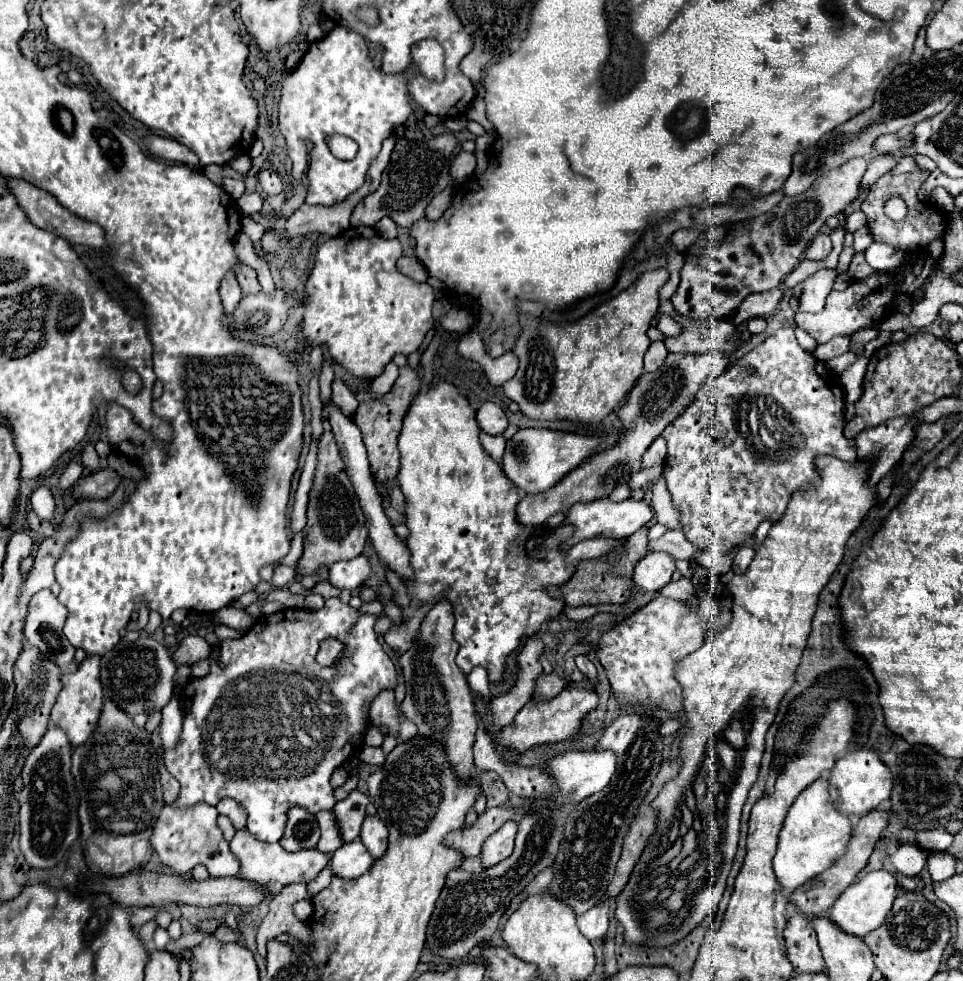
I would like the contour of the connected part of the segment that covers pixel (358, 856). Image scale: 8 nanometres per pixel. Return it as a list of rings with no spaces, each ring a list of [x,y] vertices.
[[[354,840],[350,844],[342,844],[332,854],[332,870],[340,878],[358,878],[372,866],[372,856],[362,844],[362,840]]]

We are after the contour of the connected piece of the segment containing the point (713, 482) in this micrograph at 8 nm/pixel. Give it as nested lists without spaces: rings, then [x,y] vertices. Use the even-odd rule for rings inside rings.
[[[782,328],[768,336],[722,376],[708,380],[696,392],[694,402],[662,432],[668,442],[666,484],[674,506],[682,512],[682,532],[686,540],[698,548],[720,544],[722,550],[730,552],[746,544],[760,522],[770,520],[776,524],[802,484],[820,482],[820,470],[814,462],[818,456],[836,456],[854,464],[856,450],[846,444],[842,434],[842,412],[844,392],[838,374],[800,348],[792,328]],[[748,368],[754,368],[756,374],[750,376],[746,372]]]

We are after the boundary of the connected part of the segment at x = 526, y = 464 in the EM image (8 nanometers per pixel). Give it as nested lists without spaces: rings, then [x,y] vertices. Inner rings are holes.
[[[526,428],[518,430],[508,442],[502,460],[504,474],[526,494],[538,494],[554,484],[558,484],[568,472],[584,464],[598,452],[602,444],[596,436],[584,436],[574,432],[560,432],[560,430],[546,430],[546,428]]]

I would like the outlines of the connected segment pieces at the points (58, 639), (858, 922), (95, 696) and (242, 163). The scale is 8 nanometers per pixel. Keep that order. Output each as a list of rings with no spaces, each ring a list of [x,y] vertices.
[[[40,590],[30,600],[30,612],[24,628],[26,642],[38,648],[44,658],[52,660],[60,668],[68,668],[76,652],[62,632],[66,616],[68,610],[56,600],[56,596],[50,590]]]
[[[884,868],[868,872],[864,878],[860,878],[858,882],[850,884],[848,890],[842,892],[842,896],[834,902],[834,906],[830,908],[830,918],[844,928],[844,932],[848,934],[856,934],[856,936],[864,936],[870,930],[880,928],[886,922],[888,912],[892,910],[892,904],[898,896],[898,882],[896,876]]]
[[[86,656],[86,660],[78,666],[74,674],[66,672],[62,674],[62,690],[56,698],[56,704],[52,706],[50,720],[62,728],[72,740],[74,746],[82,746],[96,730],[102,706],[104,706],[104,694],[102,694],[102,684],[100,684],[100,658],[98,656]]]
[[[242,154],[242,156],[236,156],[236,158],[230,162],[230,166],[232,166],[236,172],[240,172],[240,174],[248,174],[248,170],[250,170],[250,166],[252,166],[252,160],[250,160],[248,154]]]

